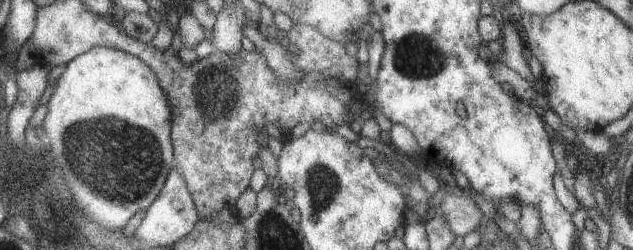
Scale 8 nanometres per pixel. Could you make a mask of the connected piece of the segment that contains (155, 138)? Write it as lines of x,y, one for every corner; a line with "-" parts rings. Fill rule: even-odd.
96,47
67,64
67,68
65,68
63,74
58,79
57,86
48,102
47,109
47,114
41,125
44,128
43,131
51,147
54,162
57,164
57,168
61,170
63,180
69,182
69,188
73,190
73,194
77,198
75,202
79,202
78,207
81,207
94,223
106,229
113,228
113,230
117,230
117,228
125,228
125,224
139,210
147,210
160,197
171,171
177,166
172,137
174,114
169,98
167,98
167,91
164,89
164,86
161,86
159,77
155,76
155,71
151,65
148,65
141,58
119,49

